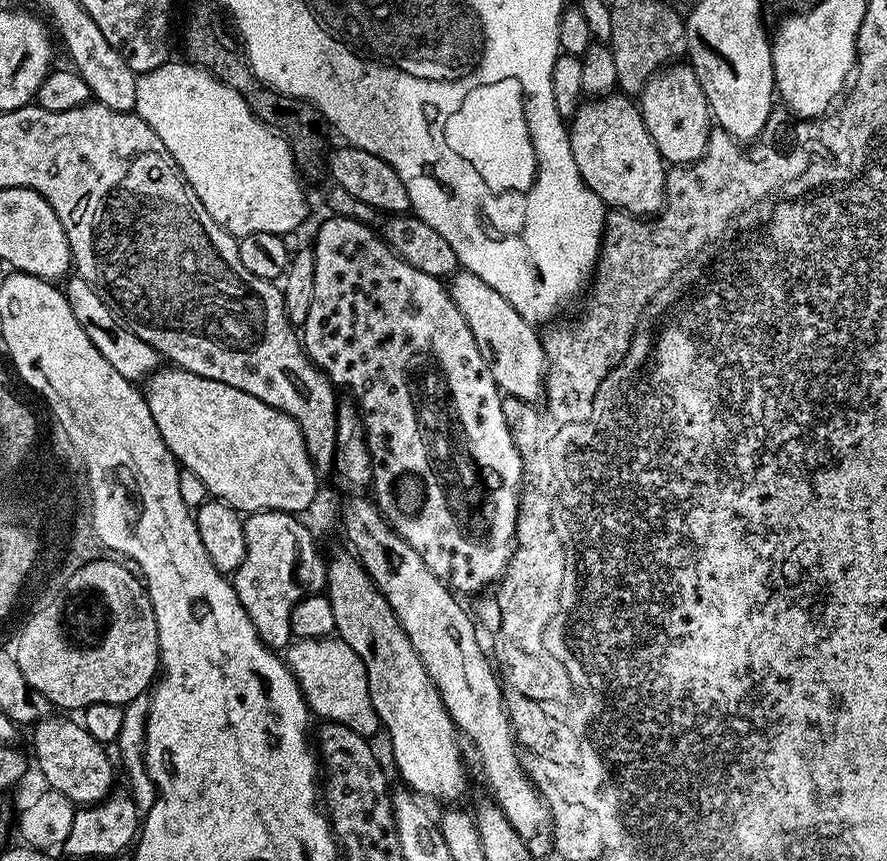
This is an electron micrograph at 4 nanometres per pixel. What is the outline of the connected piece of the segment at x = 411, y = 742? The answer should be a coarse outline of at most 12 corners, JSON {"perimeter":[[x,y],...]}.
{"perimeter":[[327,561],[335,635],[362,658],[392,760],[421,797],[468,788],[461,737],[390,602]]}

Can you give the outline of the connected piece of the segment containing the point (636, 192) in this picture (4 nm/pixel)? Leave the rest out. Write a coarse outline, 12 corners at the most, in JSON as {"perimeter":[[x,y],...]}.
{"perimeter":[[633,97],[585,99],[568,137],[609,209],[652,218],[666,162]]}

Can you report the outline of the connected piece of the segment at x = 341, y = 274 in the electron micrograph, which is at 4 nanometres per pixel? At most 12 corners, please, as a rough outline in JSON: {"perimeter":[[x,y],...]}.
{"perimeter":[[329,215],[304,355],[453,592],[512,561],[502,393],[441,277]]}

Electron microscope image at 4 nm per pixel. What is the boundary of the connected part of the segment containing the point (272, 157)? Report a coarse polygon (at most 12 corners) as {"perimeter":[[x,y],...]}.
{"perimeter":[[191,62],[134,109],[237,238],[308,216],[287,140]]}

